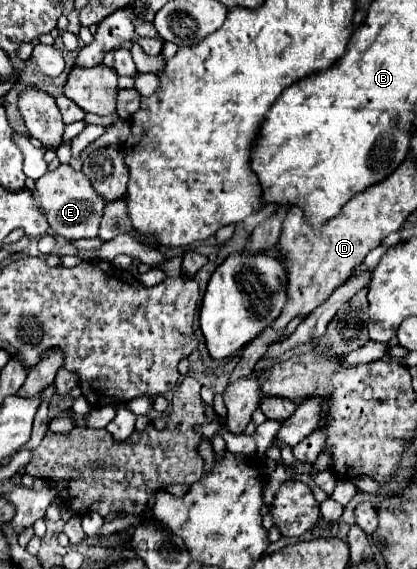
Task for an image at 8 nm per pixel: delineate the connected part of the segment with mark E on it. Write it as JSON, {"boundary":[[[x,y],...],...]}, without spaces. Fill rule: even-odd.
{"boundary":[[[61,164],[57,170],[43,174],[35,182],[35,188],[31,194],[33,194],[35,206],[45,212],[49,228],[57,236],[63,236],[71,242],[79,240],[79,238],[95,238],[97,236],[105,202],[101,196],[95,194],[89,178],[83,172],[75,172],[71,166]]]}

